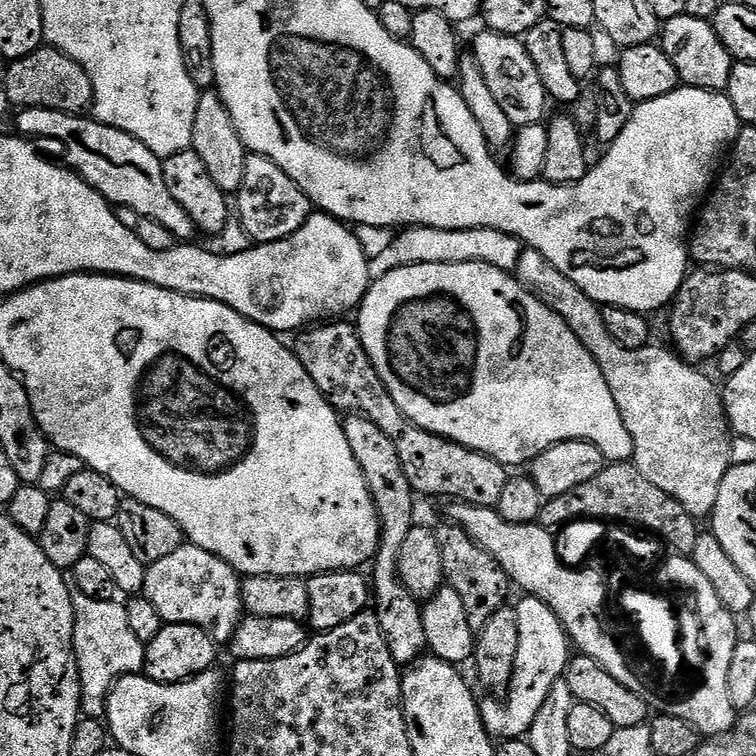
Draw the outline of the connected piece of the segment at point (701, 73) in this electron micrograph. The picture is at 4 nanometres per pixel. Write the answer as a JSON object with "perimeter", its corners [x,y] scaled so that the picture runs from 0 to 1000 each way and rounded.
{"perimeter":[[[902,20],[877,28],[870,58],[878,65],[881,77],[892,82],[901,112],[940,122],[958,122],[962,118],[971,81],[966,66],[955,61],[955,50],[950,50],[940,26]]]}

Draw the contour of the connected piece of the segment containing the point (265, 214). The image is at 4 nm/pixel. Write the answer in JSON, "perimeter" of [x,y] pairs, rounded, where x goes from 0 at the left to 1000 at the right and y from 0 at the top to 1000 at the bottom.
{"perimeter":[[[331,204],[320,246],[310,257],[310,286],[317,290],[317,302],[335,324],[361,323],[389,310],[413,287],[415,271],[406,257],[357,209]]]}

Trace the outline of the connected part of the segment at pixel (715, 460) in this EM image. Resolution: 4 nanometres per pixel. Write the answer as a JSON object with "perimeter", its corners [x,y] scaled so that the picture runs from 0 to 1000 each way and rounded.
{"perimeter":[[[694,327],[685,341],[685,352],[680,356],[683,370],[706,394],[717,398],[724,407],[733,410],[759,437],[765,452],[780,463],[786,479],[791,479],[791,489],[796,489],[796,500],[802,500],[802,511],[807,511],[807,521],[812,521],[812,533],[817,536],[817,542],[823,548],[823,558],[828,558],[828,569],[833,569],[833,579],[839,579],[839,601],[835,612],[840,614],[841,620],[870,648],[881,648],[886,659],[902,664],[914,683],[922,685],[940,684],[944,669],[950,664],[950,648],[960,632],[963,620],[970,618],[968,612],[968,585],[970,573],[966,570],[963,549],[958,541],[958,525],[954,515],[947,513],[947,508],[935,497],[926,492],[925,485],[906,479],[893,464],[882,459],[868,460],[858,458],[849,463],[828,463],[807,447],[807,437],[802,437],[802,426],[796,426],[794,414],[795,403],[786,401],[780,393],[743,357],[738,357],[712,331]]]}

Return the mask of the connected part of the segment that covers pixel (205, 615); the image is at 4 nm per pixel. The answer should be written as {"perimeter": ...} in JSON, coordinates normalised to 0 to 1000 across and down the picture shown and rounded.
{"perimeter":[[[242,718],[230,733],[193,750],[189,788],[209,807],[218,825],[262,828],[280,840],[287,853],[300,853],[307,835],[324,813],[317,790],[319,763],[294,738],[259,720]]]}

